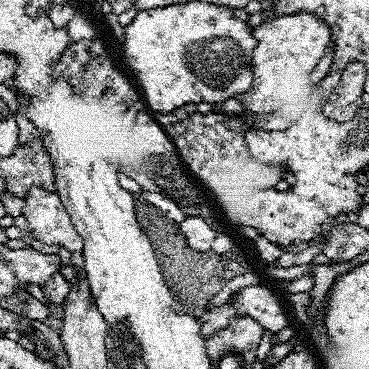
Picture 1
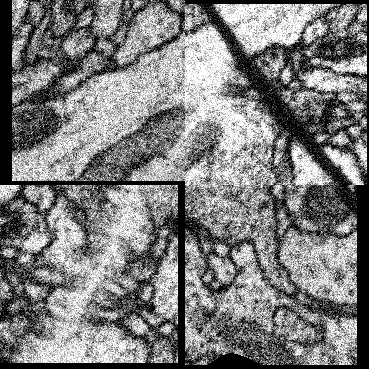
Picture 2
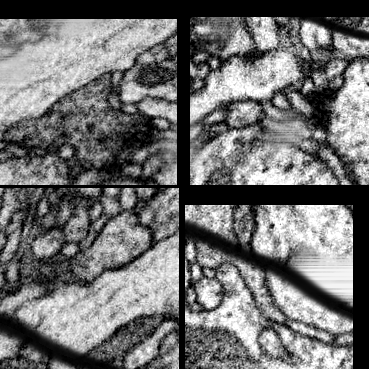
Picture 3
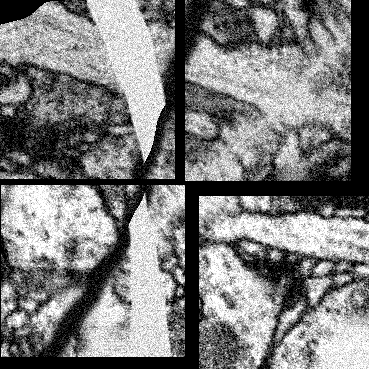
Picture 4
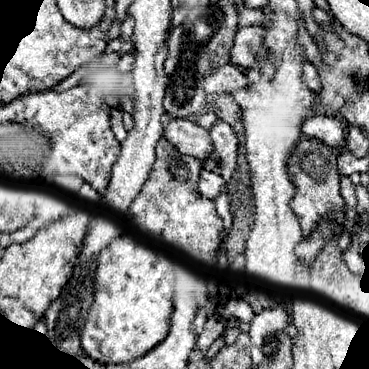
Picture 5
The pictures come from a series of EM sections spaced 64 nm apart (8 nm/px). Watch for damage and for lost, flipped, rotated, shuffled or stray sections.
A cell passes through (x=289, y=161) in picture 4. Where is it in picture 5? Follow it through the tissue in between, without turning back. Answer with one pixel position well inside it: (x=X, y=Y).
(x=227, y=78)

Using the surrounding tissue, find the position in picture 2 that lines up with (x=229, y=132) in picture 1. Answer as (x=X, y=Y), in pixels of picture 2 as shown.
(x=255, y=218)

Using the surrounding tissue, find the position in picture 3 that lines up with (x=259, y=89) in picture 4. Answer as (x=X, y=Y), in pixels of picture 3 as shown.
(x=74, y=338)

